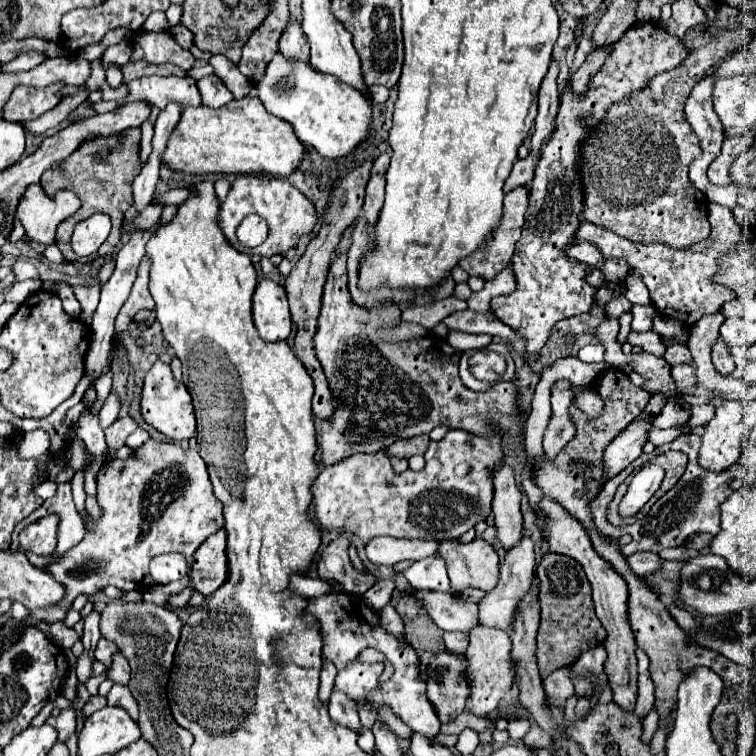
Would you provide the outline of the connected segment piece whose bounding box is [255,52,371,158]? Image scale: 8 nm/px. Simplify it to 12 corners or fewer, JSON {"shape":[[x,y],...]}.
{"shape":[[277,52],[263,106],[321,156],[367,136],[369,100]]}

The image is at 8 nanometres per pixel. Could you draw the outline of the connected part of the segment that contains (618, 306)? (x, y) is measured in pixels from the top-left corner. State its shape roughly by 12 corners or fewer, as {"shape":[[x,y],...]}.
{"shape":[[625,296],[615,298],[607,304],[605,312],[611,318],[631,312],[631,302]]}

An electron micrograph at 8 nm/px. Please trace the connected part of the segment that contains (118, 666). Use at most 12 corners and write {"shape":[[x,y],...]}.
{"shape":[[113,654],[107,678],[117,684],[129,682],[129,662]]}

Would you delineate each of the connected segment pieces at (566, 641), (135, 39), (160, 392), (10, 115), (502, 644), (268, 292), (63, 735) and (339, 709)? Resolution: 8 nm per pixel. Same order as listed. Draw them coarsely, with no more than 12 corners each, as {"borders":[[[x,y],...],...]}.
{"borders":[[[547,552],[537,566],[541,678],[603,644],[583,566]],[[167,30],[133,34],[131,60],[193,68],[195,56]],[[157,360],[141,414],[169,440],[197,432],[191,394]],[[17,86],[3,118],[11,122],[35,120],[57,106],[55,88]],[[501,630],[469,632],[471,712],[491,714],[513,686],[511,640]],[[261,280],[253,322],[263,340],[285,340],[291,312],[283,284]],[[67,708],[59,716],[47,718],[57,728],[59,741],[75,732],[75,710]],[[331,694],[329,716],[335,724],[363,730],[357,706]]]}

